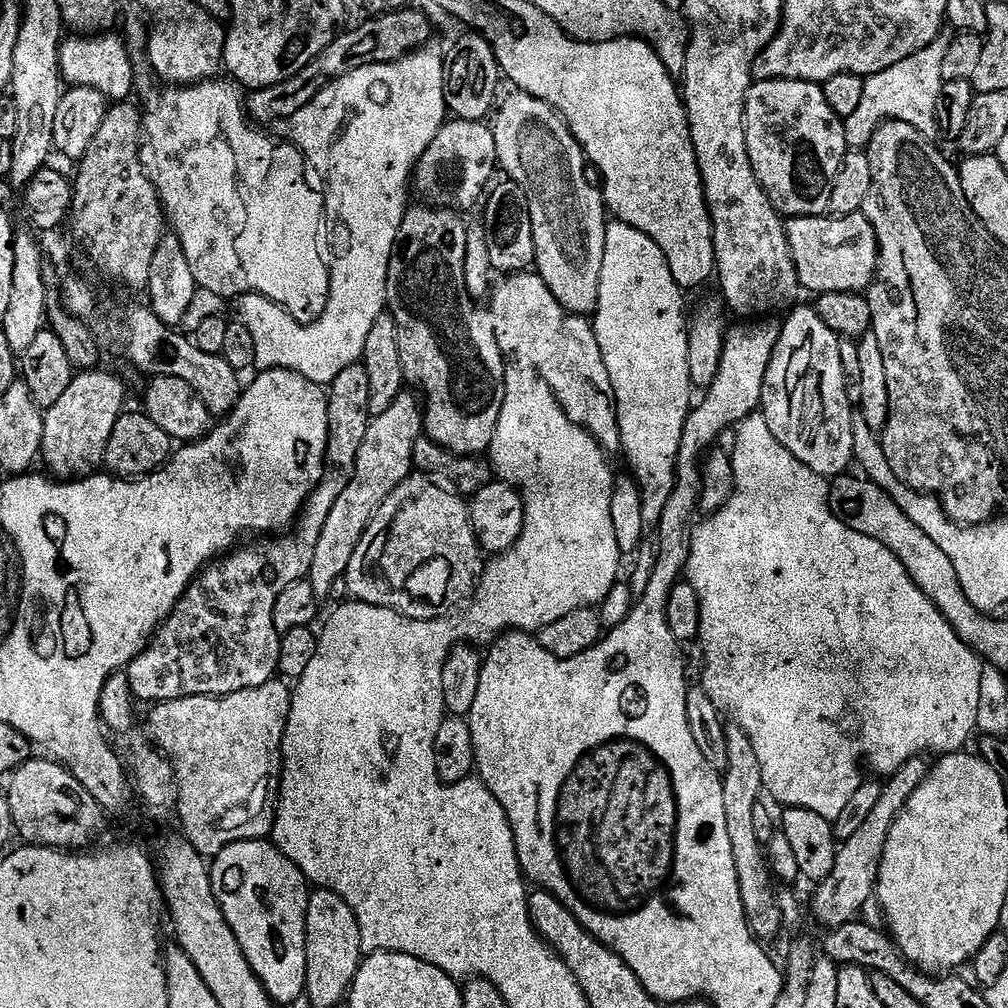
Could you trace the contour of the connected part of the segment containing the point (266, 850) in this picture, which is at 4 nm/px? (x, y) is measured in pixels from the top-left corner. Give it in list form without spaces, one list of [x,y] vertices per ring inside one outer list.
[[[267,839],[243,840],[242,842],[227,844],[211,861],[210,871],[212,874],[212,889],[216,895],[216,901],[220,903],[220,909],[226,918],[226,922],[230,926],[230,930],[234,930],[234,938],[238,938],[238,946],[242,946],[242,954],[246,956],[246,962],[250,964],[254,970],[254,974],[262,982],[262,986],[266,990],[268,997],[278,1006],[292,1004],[299,996],[301,999],[301,997],[305,995],[306,942],[304,941],[304,915],[306,914],[306,906],[308,905],[310,885],[308,881],[305,880],[304,875],[298,870],[298,866],[294,866],[294,862],[290,862],[290,858],[286,858],[286,854],[279,852],[275,844],[269,842]]]

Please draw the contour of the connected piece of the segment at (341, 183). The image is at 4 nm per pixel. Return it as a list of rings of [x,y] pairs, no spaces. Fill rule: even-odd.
[[[425,46],[389,64],[367,64],[358,70],[350,70],[325,84],[310,103],[302,106],[302,110],[287,121],[291,143],[304,155],[305,161],[309,165],[328,164],[322,195],[336,257],[333,260],[331,257],[328,269],[328,300],[324,303],[322,314],[311,324],[301,324],[256,292],[245,292],[239,297],[239,319],[246,330],[250,330],[257,369],[285,368],[310,382],[327,386],[338,378],[338,374],[342,374],[342,370],[363,357],[366,337],[386,308],[388,267],[396,235],[410,204],[407,192],[408,188],[410,192],[414,169],[430,142],[434,142],[438,130],[446,123],[445,79],[446,68],[443,63],[440,65],[439,54],[432,46]]]

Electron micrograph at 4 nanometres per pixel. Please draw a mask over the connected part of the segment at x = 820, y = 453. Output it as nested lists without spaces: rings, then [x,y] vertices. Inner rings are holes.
[[[815,307],[795,308],[780,325],[780,337],[761,384],[758,408],[766,418],[766,426],[770,426],[770,434],[798,462],[822,477],[835,478],[847,473],[848,463],[854,460],[854,404],[848,401],[840,340],[822,322]]]

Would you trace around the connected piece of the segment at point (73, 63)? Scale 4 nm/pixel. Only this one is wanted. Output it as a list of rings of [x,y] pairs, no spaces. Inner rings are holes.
[[[72,34],[60,46],[60,74],[65,85],[90,87],[112,102],[124,102],[134,92],[134,67],[123,35]]]

